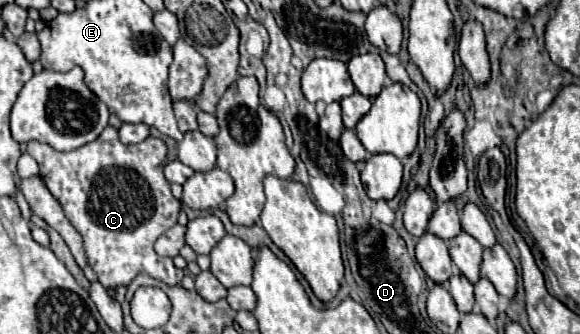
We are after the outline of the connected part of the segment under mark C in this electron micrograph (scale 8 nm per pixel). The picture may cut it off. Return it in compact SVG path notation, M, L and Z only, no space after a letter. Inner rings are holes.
M107 126L107 128L101 132L101 138L97 138L97 140L93 140L93 142L89 142L89 144L77 148L77 150L71 150L71 152L59 152L59 150L53 150L49 144L43 144L43 142L29 142L29 144L27 144L27 152L37 160L37 164L39 164L39 176L41 176L41 180L45 182L45 186L49 188L49 192L61 202L61 206L63 206L63 210L65 210L65 216L69 218L69 222L71 222L71 224L79 230L79 234L83 236L85 252L87 252L87 258L89 258L89 266L97 272L99 282L101 282L105 288L129 286L131 280L133 280L139 272L145 272L145 274L149 274L151 278L165 282L167 286L177 286L177 284L183 280L183 276L185 276L183 270L175 268L171 258L161 258L161 256L155 254L155 250L153 250L155 240L157 240L157 238L159 238L169 226L177 224L177 214L179 214L179 210L181 210L181 202L171 194L169 182L167 182L165 176L163 176L163 164L165 164L165 156L167 156L167 146L165 146L165 142L163 142L161 138L151 138L151 136L149 136L149 138L145 138L145 140L139 142L139 144L129 144L129 146L127 146L127 144L121 144L121 142L119 142L117 130L111 128L111 126Z

